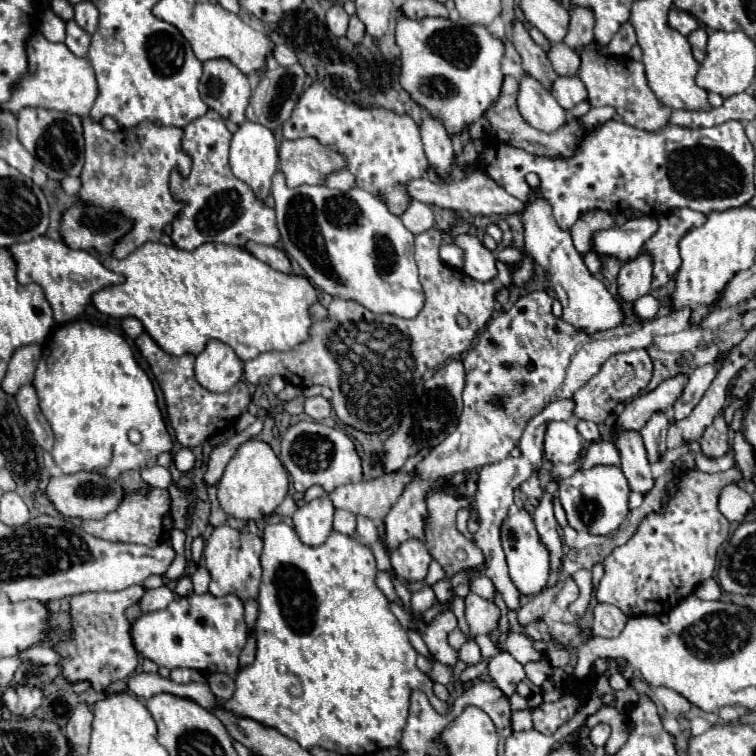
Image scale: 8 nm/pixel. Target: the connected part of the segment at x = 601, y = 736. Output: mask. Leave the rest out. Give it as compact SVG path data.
M598 723L596 727L592 727L592 731L590 731L590 741L598 747L598 745L604 745L606 741L608 741L608 737L610 737L610 725L606 725L606 723Z

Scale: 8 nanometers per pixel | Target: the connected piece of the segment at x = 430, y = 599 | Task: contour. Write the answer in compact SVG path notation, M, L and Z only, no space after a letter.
M422 589L418 593L412 593L412 609L418 613L430 609L434 605L434 601L436 601L436 597L434 597L432 589Z

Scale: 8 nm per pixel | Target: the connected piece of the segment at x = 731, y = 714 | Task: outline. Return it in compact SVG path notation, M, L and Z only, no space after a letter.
M724 707L718 711L718 715L724 719L724 721L736 721L740 715L746 715L748 711L744 707Z

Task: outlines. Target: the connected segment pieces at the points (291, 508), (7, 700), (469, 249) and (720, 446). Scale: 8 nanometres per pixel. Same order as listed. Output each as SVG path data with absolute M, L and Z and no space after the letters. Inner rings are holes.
M288 495L278 507L276 507L276 511L274 511L274 515L280 515L280 517L290 517L292 513L296 511L296 503L294 503L294 499Z
M10 685L2 693L2 705L12 715L32 717L34 711L42 705L42 701L44 701L42 689L30 685Z
M470 233L458 235L454 245L464 251L464 267L462 271L478 281L490 281L496 275L496 257L488 251L480 239Z
M722 415L717 416L716 421L704 431L700 439L700 447L702 447L702 453L710 459L718 459L726 455L730 445L728 445L728 425Z

